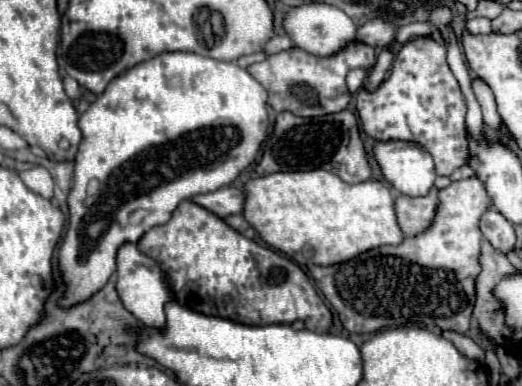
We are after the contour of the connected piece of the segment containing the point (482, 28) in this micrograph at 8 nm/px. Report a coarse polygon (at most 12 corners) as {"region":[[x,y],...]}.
{"region":[[480,16],[468,20],[472,34],[490,34],[492,22]]}

